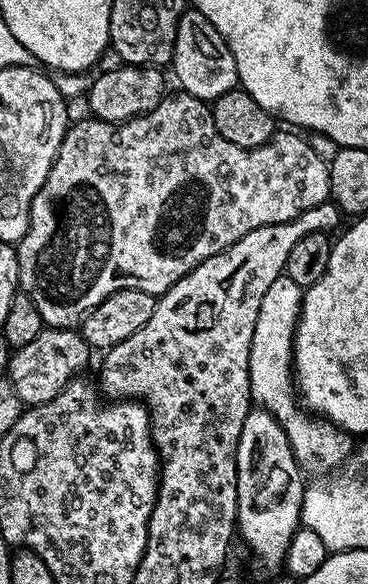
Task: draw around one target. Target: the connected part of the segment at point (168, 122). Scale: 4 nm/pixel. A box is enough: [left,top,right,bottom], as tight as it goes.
[16,90,329,328]

